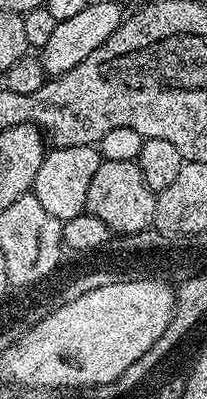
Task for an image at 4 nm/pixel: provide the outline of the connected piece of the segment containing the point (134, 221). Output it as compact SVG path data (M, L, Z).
M101 161L98 173L90 180L90 193L86 193L86 211L106 224L109 232L134 237L153 226L156 197L157 192L146 185L146 177L142 177L142 169L136 162Z

